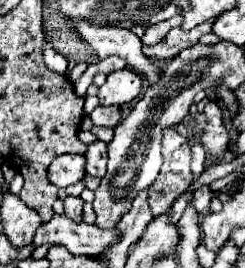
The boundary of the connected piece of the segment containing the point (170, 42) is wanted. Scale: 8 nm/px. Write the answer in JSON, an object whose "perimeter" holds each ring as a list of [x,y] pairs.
{"perimeter":[[[205,22],[203,26],[193,28],[191,32],[183,30],[183,28],[173,28],[161,42],[153,44],[153,46],[143,46],[143,52],[149,58],[163,58],[163,60],[171,60],[175,58],[175,54],[179,54],[183,48],[193,46],[201,34],[211,32],[211,24],[213,22]]]}

